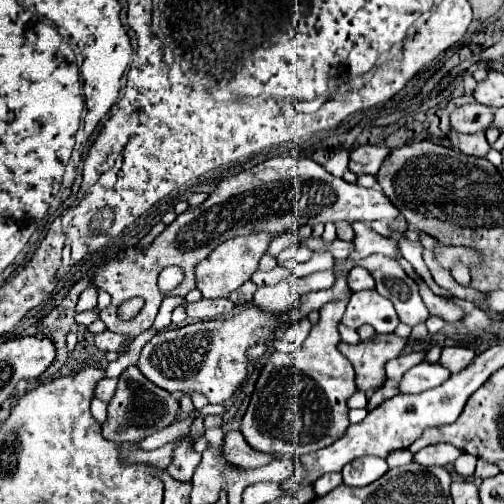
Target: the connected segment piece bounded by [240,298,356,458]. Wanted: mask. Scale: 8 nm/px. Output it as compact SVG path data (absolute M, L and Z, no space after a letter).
M348 298L322 306L320 320L302 348L294 354L272 352L262 366L250 406L240 426L240 432L252 448L280 458L296 458L330 446L346 434L350 426L350 408L346 402L356 392L352 364L336 348L340 344L338 324L344 316L346 304Z

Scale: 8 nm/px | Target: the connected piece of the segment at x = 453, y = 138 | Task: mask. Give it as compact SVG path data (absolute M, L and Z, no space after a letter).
M450 130L448 140L454 148L468 156L486 156L490 150L484 134L460 134L456 130Z

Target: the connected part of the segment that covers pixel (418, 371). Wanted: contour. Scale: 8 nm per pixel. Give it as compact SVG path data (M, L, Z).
M422 362L404 374L400 382L400 392L402 394L424 392L440 386L448 378L450 378L450 372L444 366L440 366L440 362Z

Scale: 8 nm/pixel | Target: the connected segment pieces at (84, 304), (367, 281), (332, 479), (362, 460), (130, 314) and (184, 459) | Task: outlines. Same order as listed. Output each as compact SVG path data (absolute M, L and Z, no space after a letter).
M88 286L88 288L82 292L76 310L78 310L78 312L82 312L82 310L98 310L98 308L96 308L96 294L98 294L98 288Z
M356 266L350 270L348 274L348 286L356 292L356 290L370 290L374 288L374 278L368 274L368 270Z
M324 474L324 476L320 476L312 484L312 490L314 490L314 496L320 496L322 498L324 494L328 494L330 490L334 490L340 484L342 484L342 476L340 474Z
M360 456L344 466L342 476L346 486L368 486L376 482L380 476L384 476L386 470L388 470L388 464L384 458Z
M132 298L128 302L122 302L122 306L118 306L118 316L122 320L130 320L138 314L138 310L144 306L144 300L142 298Z
M186 438L176 440L176 452L170 464L170 476L180 482L190 482L198 464L200 464L200 454L188 446Z

